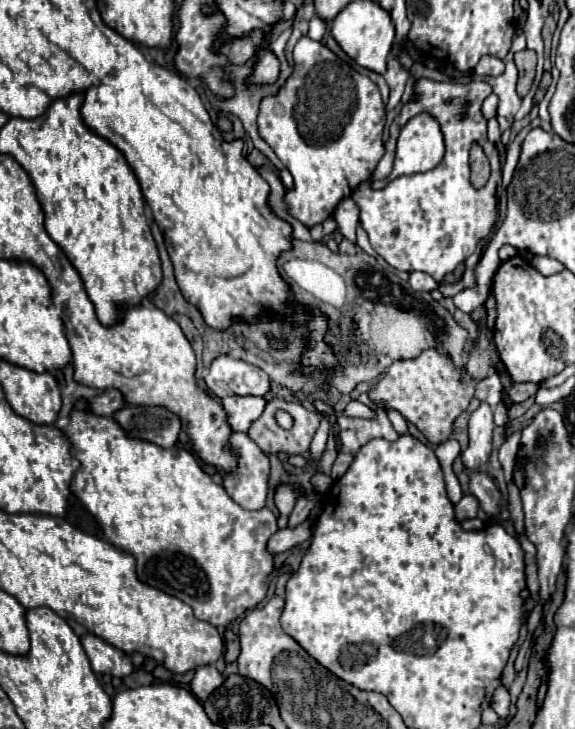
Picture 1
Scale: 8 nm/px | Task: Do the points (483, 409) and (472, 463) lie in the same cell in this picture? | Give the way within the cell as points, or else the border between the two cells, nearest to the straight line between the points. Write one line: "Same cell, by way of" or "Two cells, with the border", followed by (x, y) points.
Same cell, by way of (481, 422), (484, 435)

